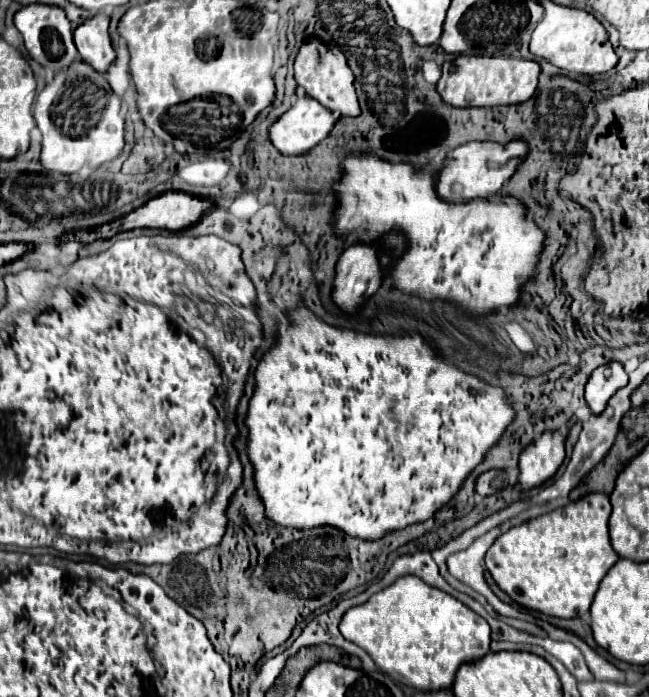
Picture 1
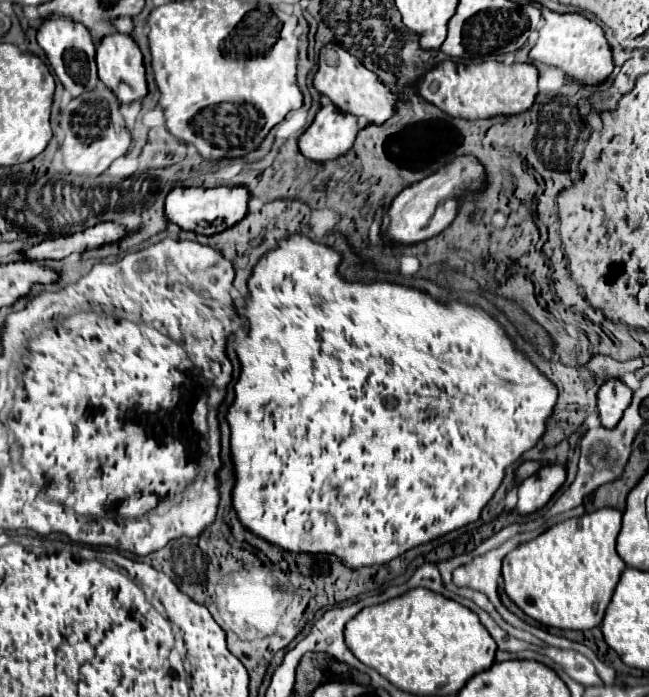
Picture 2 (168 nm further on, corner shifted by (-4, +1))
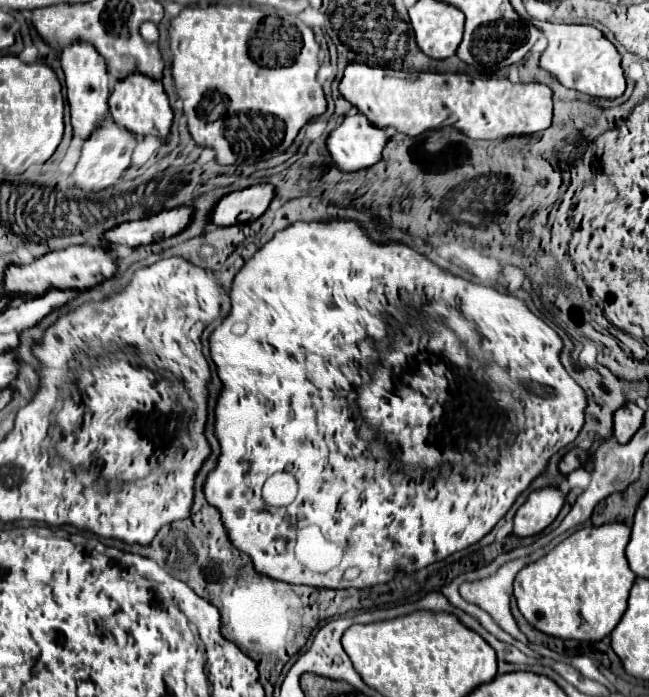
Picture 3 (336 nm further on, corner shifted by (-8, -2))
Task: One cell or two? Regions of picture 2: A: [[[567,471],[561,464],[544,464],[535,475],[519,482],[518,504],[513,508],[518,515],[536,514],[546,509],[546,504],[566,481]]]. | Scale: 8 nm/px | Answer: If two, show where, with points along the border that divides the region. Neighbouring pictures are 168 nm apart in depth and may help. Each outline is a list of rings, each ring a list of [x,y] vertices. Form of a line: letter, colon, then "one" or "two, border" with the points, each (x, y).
A: one

